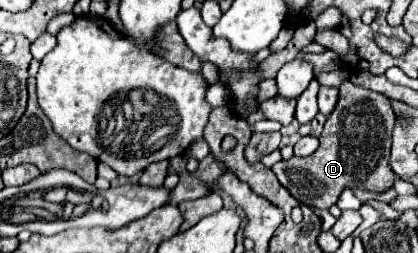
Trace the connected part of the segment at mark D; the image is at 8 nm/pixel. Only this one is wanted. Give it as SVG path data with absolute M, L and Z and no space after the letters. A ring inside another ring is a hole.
M344 81L340 85L340 95L334 111L328 115L322 137L320 137L320 147L308 155L308 157L292 157L290 161L278 161L272 171L276 173L278 181L290 191L294 199L308 207L318 207L318 209L330 209L338 197L342 195L344 189L364 189L364 191L374 191L374 193L384 193L392 189L394 185L394 171L388 165L390 157L390 137L392 137L392 127L394 127L394 109L388 97L382 93L374 93L370 89L358 87L350 81Z

